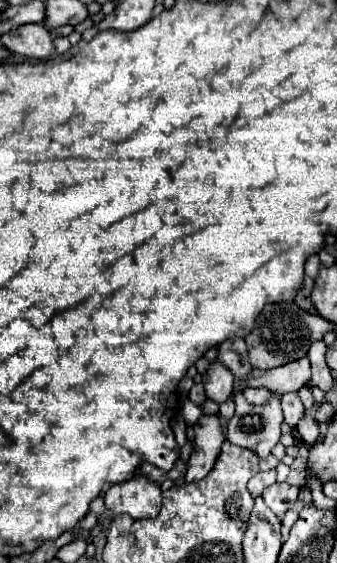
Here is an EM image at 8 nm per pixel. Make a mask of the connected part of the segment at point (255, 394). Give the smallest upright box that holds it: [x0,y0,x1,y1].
[244,388,274,404]

